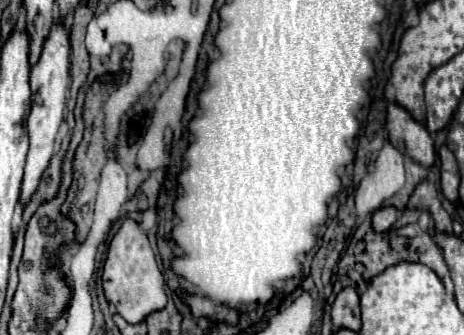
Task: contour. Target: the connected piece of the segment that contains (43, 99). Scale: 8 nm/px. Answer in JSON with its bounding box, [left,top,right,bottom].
[20,22,70,204]

